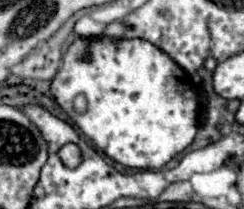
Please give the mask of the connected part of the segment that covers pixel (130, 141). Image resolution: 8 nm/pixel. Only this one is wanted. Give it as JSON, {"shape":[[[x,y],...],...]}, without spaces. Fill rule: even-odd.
{"shape":[[[108,36],[76,38],[62,58],[62,68],[52,78],[50,94],[100,152],[128,168],[162,168],[174,156],[184,152],[198,132],[198,88],[194,86],[192,78],[164,50],[156,48],[148,40],[112,40]],[[78,94],[84,94],[88,100],[88,110],[82,114],[72,108],[72,100]]]}

